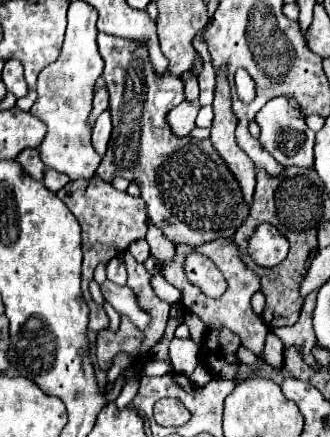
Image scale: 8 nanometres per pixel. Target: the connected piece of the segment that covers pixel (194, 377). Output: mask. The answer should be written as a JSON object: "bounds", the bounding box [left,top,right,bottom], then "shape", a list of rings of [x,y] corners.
{"bounds":[190,363,212,387],"shape":[[[200,363],[200,365],[194,369],[194,373],[190,375],[190,381],[192,381],[196,387],[204,387],[204,383],[208,383],[210,379],[212,379],[212,373],[210,373],[210,369],[208,369],[206,363]]]}

